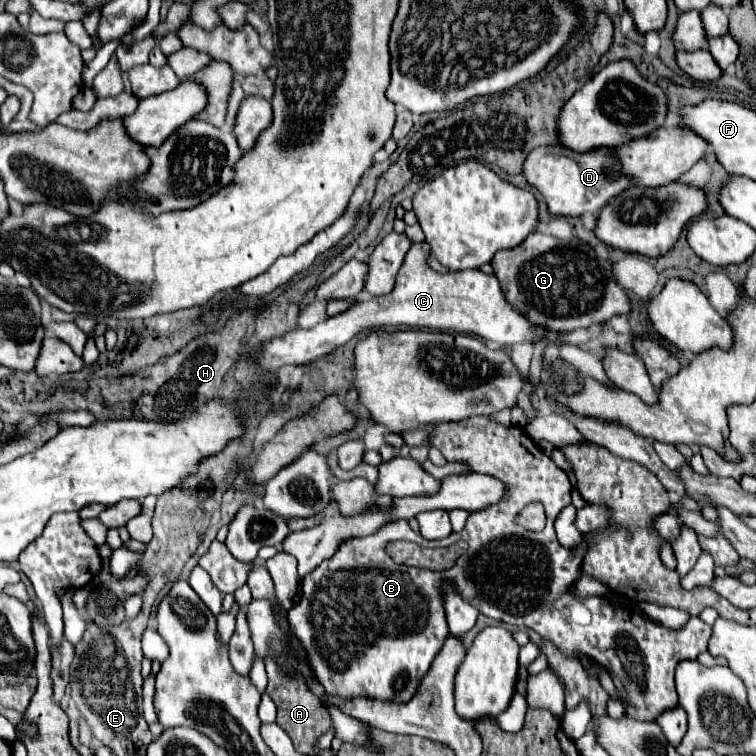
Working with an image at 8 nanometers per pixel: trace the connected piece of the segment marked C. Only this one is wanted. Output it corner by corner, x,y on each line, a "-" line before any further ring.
426,241
414,243
400,267
398,281
392,293
382,297
370,297
356,301
348,311
326,319
314,329
290,331
284,337
272,339
262,345
260,353
250,357
262,369
280,369
282,365
308,365
322,355
334,351
336,347
350,341
354,335
378,329
378,327
416,327
416,329
436,329
436,331
458,331
474,333
482,339
496,341
500,345
512,343
540,343
546,341
550,329
534,327
518,309
510,307
508,299
502,295
502,287
494,275
486,275
480,269
460,271
460,273
440,273
428,265
430,245

